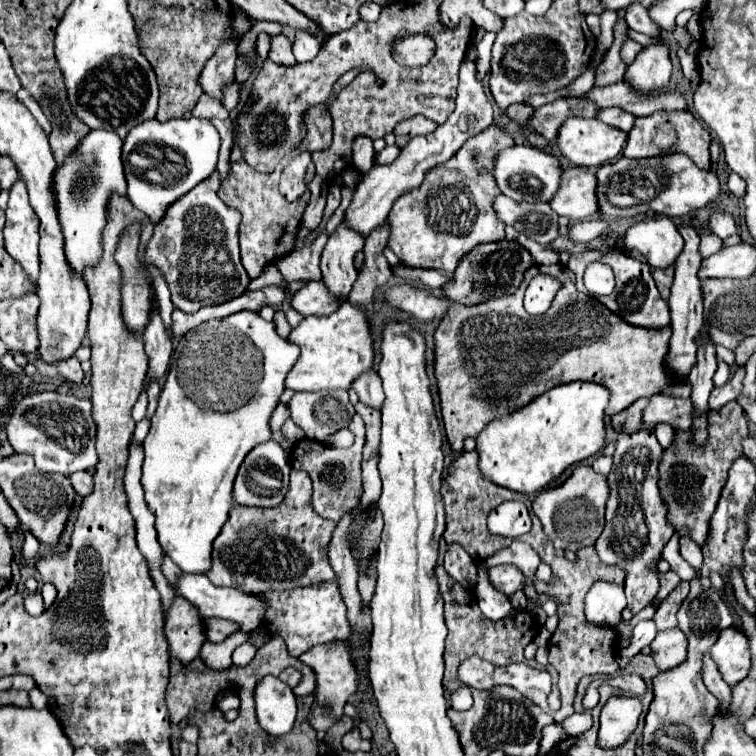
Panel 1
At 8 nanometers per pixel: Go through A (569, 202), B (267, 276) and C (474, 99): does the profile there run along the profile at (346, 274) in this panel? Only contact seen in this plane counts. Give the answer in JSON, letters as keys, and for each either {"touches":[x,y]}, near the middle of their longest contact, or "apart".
{"A":"apart","B":"apart","C":{"touches":[352,231]}}

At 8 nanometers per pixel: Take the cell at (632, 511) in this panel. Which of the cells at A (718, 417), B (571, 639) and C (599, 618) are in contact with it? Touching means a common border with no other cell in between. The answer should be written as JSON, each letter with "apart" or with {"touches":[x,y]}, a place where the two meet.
{"A":{"touches":[662,495]},"B":{"touches":[610,564]},"C":{"touches":[625,594]}}

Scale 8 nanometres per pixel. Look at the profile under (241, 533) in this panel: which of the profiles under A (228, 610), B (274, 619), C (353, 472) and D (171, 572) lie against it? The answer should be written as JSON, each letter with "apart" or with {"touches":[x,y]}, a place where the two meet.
{"A":{"touches":[228,587]},"B":{"touches":[295,588]},"C":{"touches":[312,493]},"D":"apart"}

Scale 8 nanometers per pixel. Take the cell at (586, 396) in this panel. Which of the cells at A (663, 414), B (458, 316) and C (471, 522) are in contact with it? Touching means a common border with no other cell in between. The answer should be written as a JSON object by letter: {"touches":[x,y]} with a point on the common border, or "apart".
{"A":"apart","B":{"touches":[550,389]},"C":{"touches":[495,483]}}

